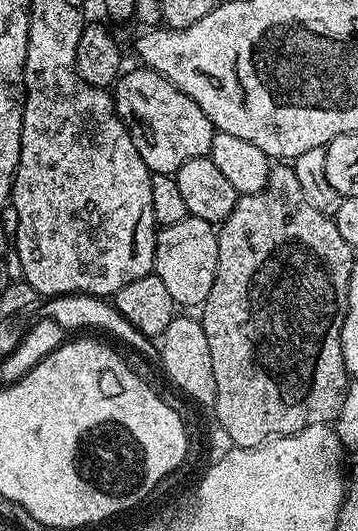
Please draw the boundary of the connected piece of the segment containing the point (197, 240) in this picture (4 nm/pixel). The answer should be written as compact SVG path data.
M186 217L176 224L161 227L154 235L154 268L153 273L160 276L160 280L168 287L175 307L201 307L208 292L212 292L212 280L216 280L216 264L218 263L218 231L215 223L199 218Z

